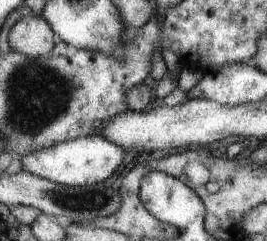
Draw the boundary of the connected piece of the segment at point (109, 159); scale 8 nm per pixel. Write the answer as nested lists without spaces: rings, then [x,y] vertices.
[[[101,135],[86,136],[86,138],[76,138],[72,142],[56,144],[46,150],[38,150],[34,154],[24,156],[24,170],[38,174],[42,178],[52,180],[58,184],[64,184],[70,188],[86,187],[88,185],[98,185],[108,176],[116,172],[116,168],[122,164],[124,150],[112,140],[104,139]]]

